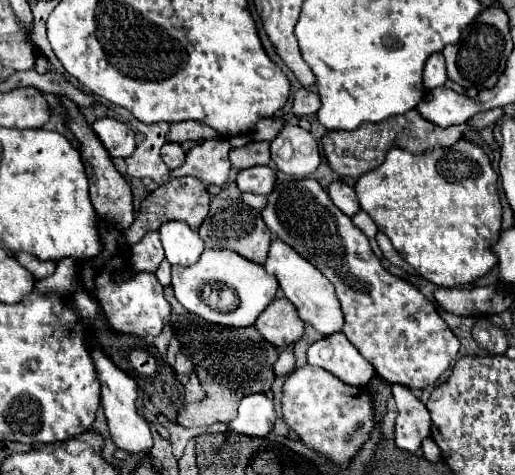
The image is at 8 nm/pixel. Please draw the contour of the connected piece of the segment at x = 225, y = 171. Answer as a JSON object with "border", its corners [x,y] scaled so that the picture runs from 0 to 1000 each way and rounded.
{"border":[[[412,291],[396,295],[369,312],[361,324],[357,349],[334,358],[338,371],[377,371],[392,387],[435,387],[447,366],[447,337],[443,337],[447,303],[439,291]]]}

